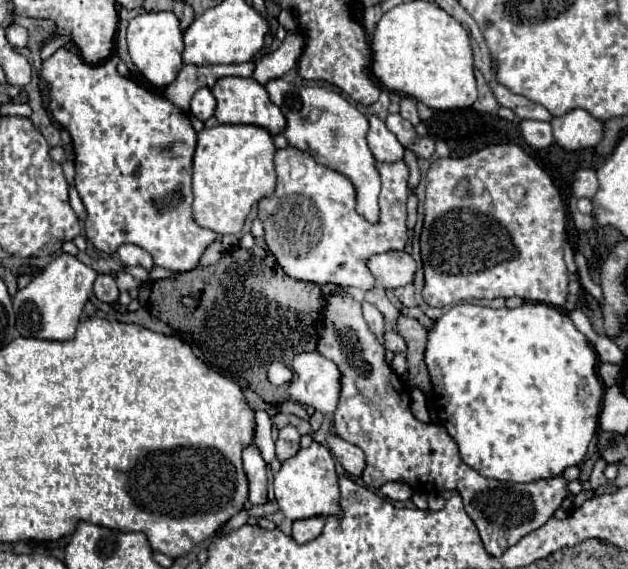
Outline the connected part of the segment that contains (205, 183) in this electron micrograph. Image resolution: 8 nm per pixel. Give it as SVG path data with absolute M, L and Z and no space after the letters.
M219 124L213 128L203 128L197 134L197 148L193 156L193 196L195 196L193 216L195 216L195 222L219 234L239 234L243 230L243 224L251 208L259 200L273 196L273 188L277 182L275 164L273 164L275 152L277 148L273 144L273 136L261 126Z

